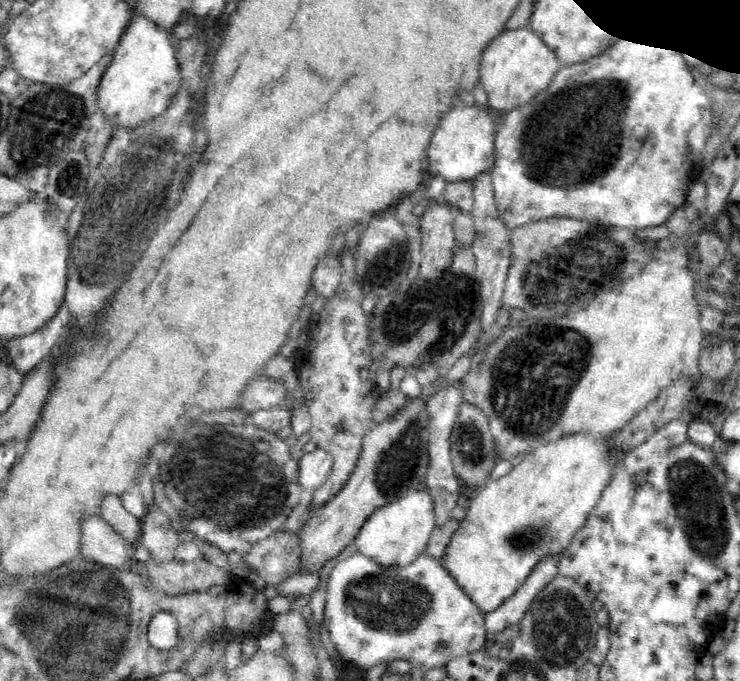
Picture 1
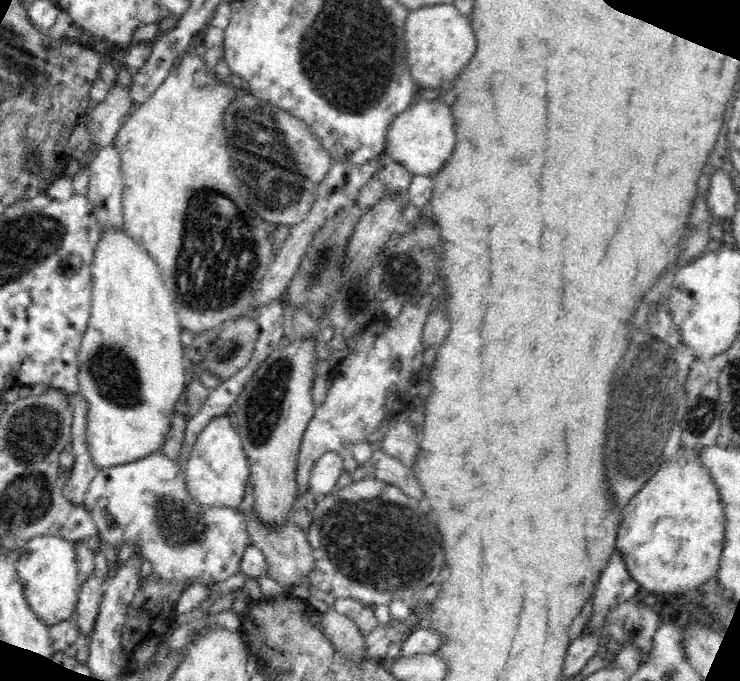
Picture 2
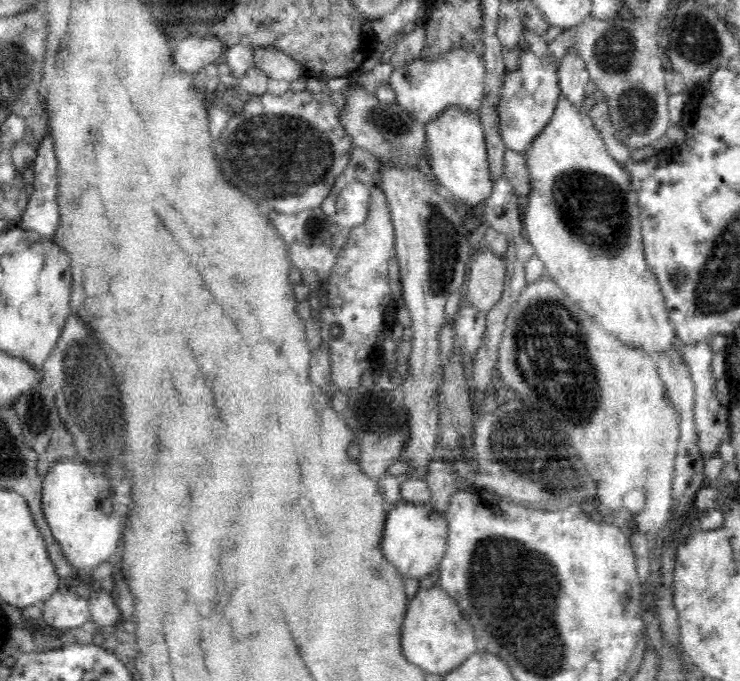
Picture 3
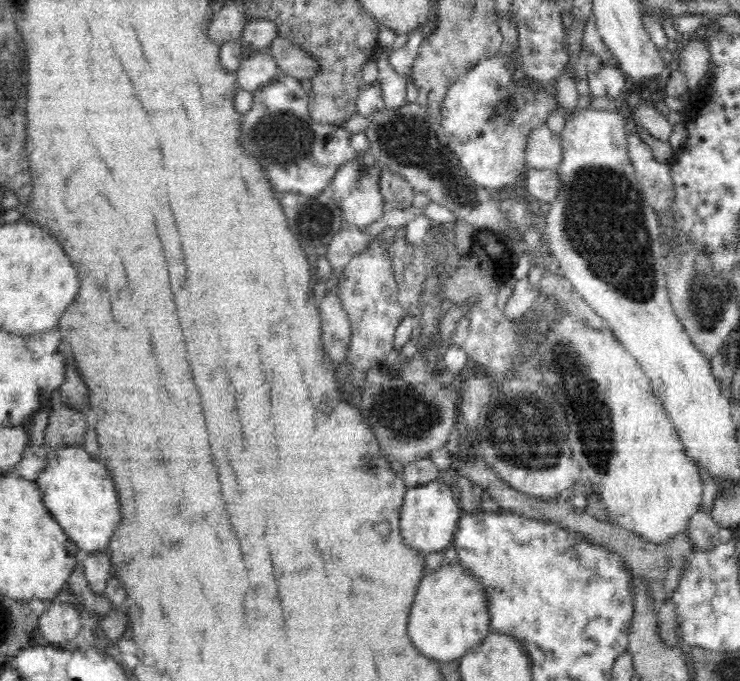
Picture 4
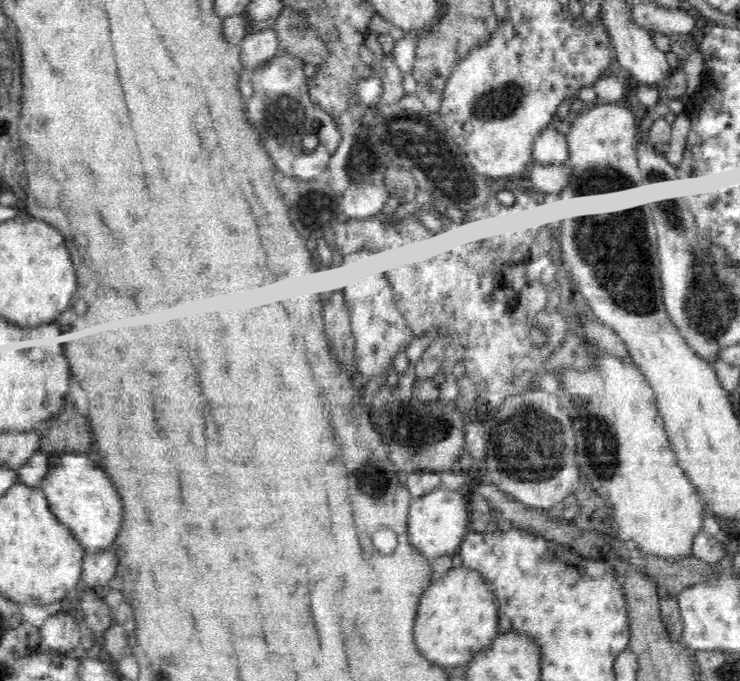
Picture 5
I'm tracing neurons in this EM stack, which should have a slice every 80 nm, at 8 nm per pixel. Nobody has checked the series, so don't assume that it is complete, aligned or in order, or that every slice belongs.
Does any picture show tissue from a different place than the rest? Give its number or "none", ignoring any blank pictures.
none

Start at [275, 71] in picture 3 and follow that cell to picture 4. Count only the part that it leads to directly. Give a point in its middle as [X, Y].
[291, 60]

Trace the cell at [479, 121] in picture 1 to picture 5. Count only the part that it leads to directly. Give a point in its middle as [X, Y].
[438, 520]

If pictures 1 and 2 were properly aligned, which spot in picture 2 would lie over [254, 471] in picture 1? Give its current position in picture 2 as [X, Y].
[369, 514]

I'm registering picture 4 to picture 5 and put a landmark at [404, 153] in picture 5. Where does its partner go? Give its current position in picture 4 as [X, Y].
[406, 163]

